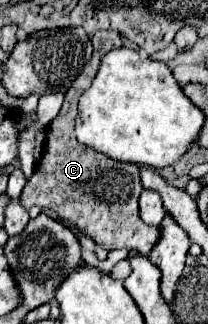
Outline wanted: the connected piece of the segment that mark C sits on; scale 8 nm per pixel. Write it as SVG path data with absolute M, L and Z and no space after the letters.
M113 30L95 32L91 42L93 42L93 56L77 76L77 80L71 84L71 88L67 90L63 108L57 114L57 118L51 122L47 132L47 154L35 166L35 172L29 184L23 188L23 194L19 200L25 210L29 210L31 206L53 210L61 220L69 222L71 226L77 226L81 232L91 236L99 246L133 248L139 254L149 256L149 252L153 250L153 246L161 236L161 228L147 226L139 218L137 200L139 200L139 194L143 192L143 186L139 180L139 166L111 160L101 152L81 146L75 138L73 124L77 116L79 96L91 86L91 80L99 70L101 58L113 48L123 46L119 32L113 32Z

